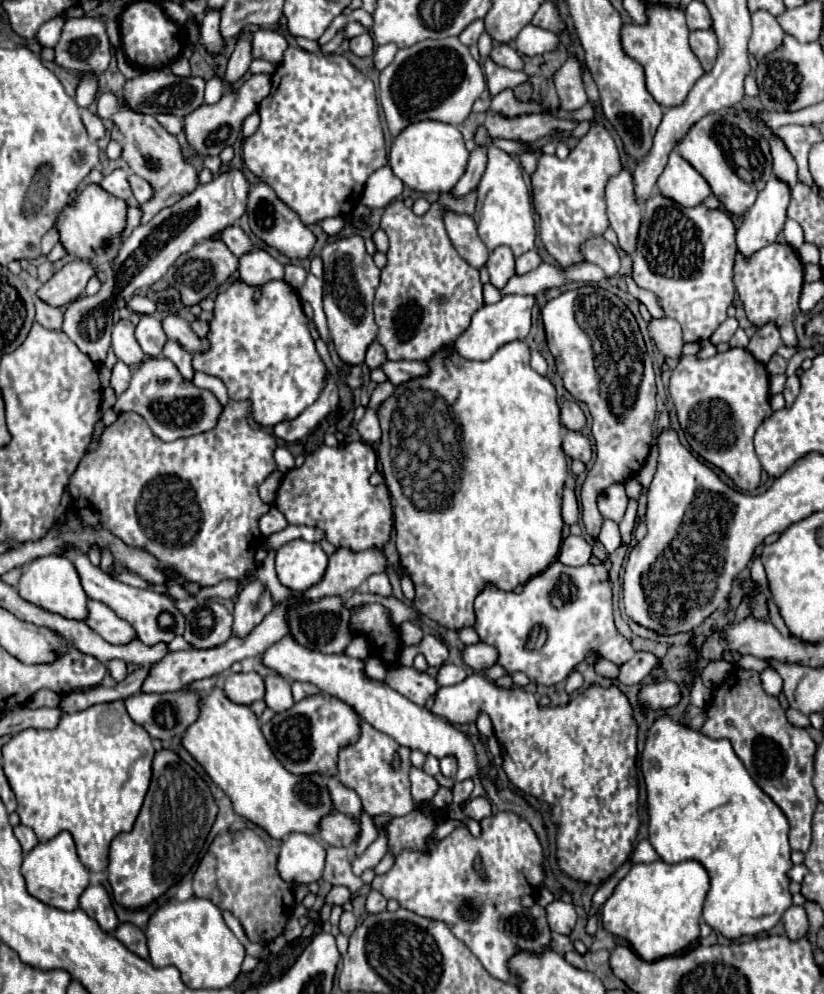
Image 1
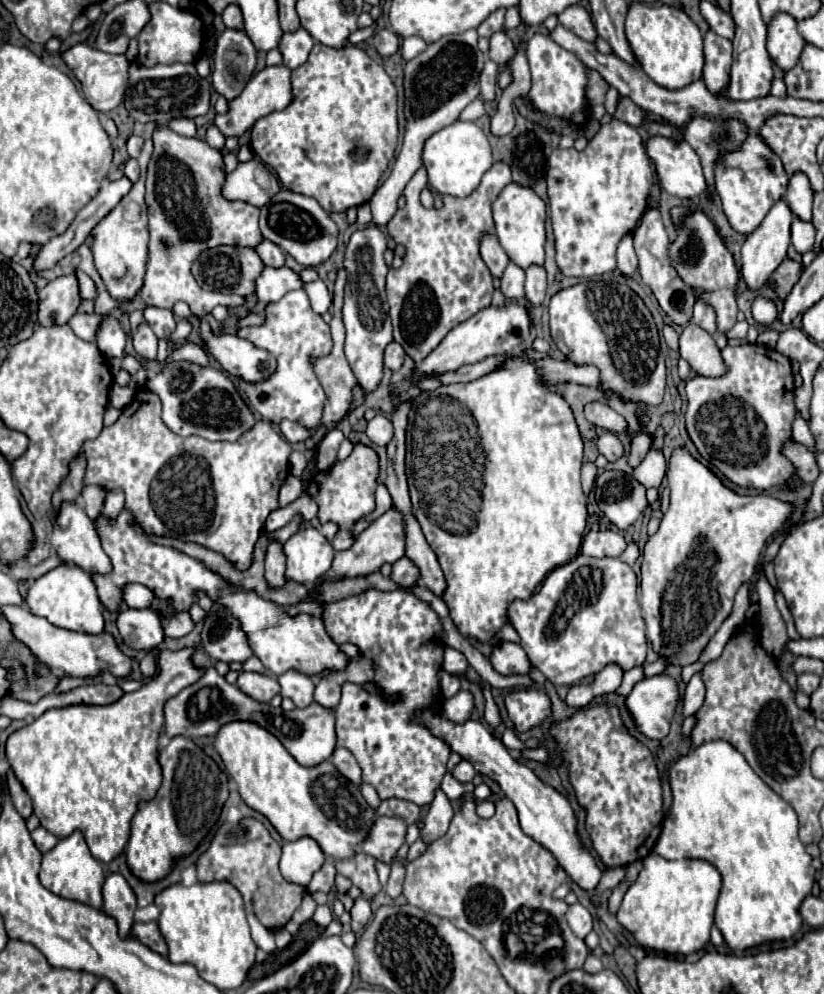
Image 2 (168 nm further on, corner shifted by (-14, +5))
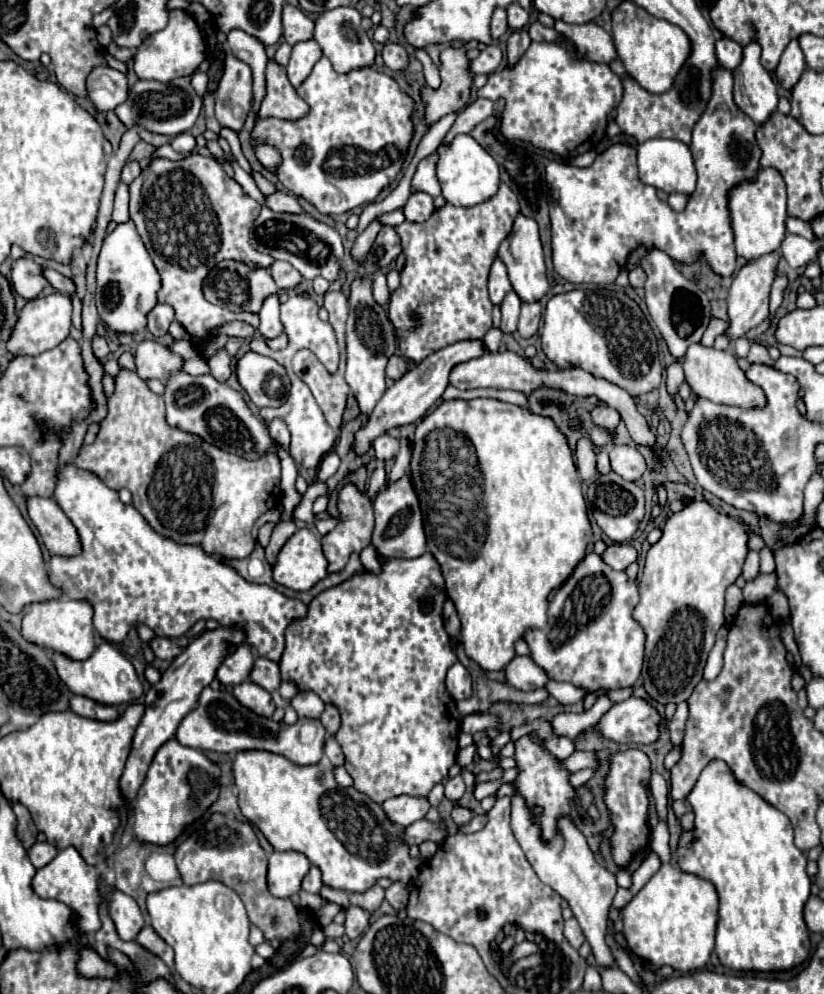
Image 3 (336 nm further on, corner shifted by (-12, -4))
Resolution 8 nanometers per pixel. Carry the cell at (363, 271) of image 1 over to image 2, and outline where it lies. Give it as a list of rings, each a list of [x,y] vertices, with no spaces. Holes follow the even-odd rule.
[[[367,227],[355,231],[345,249],[345,271],[347,271],[347,287],[345,287],[345,305],[343,305],[343,323],[347,329],[345,339],[345,357],[357,383],[367,391],[375,391],[383,379],[383,351],[393,341],[391,319],[389,319],[389,303],[385,297],[385,275],[389,267],[383,261],[383,253],[387,249],[387,237],[379,231],[379,227]]]

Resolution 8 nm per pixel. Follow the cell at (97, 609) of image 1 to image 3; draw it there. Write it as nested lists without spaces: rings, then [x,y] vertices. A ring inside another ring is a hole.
[[[155,636],[149,642],[149,648],[153,650],[153,654],[157,658],[163,658],[163,660],[171,660],[171,658],[175,658],[175,656],[179,656],[183,652],[183,648],[175,646],[169,638],[161,638],[161,636]]]

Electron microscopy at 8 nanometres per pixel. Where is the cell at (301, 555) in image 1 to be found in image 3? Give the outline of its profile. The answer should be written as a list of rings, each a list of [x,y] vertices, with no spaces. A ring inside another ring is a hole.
[[[301,528],[281,548],[273,578],[287,588],[303,592],[327,576],[327,566],[321,538],[309,528]]]

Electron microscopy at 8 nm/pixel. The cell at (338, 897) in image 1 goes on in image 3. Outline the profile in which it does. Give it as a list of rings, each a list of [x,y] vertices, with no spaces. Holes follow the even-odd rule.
[[[323,886],[319,894],[321,894],[321,898],[327,900],[327,902],[341,904],[343,908],[349,906],[349,894],[347,894],[345,890],[337,890],[337,888],[331,888],[331,886]]]

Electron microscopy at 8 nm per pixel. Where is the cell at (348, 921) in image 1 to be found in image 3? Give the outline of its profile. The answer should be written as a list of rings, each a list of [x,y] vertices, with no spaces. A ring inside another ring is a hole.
[[[349,906],[345,910],[347,914],[347,920],[345,920],[345,934],[349,938],[359,938],[367,926],[369,926],[369,912],[359,908],[359,906]]]

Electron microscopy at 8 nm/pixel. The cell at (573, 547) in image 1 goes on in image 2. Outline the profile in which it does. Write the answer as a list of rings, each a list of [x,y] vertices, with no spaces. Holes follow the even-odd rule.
[[[589,531],[583,539],[581,553],[591,557],[619,557],[627,543],[617,531]]]

